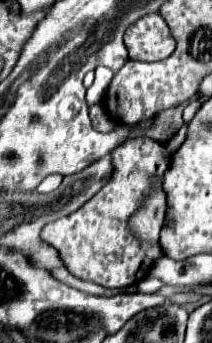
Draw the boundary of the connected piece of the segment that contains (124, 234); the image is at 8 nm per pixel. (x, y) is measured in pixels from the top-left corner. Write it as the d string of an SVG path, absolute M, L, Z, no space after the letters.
M135 138L123 142L111 154L115 170L109 184L97 194L95 200L89 200L75 214L49 222L41 230L41 240L59 252L65 268L75 278L115 289L133 285L137 281L137 272L149 270L155 258L163 254L159 242L141 242L133 236L129 218L149 196L151 182L157 180L161 186L165 174L163 170L167 170L171 162L171 152L167 146L161 146L155 140Z

